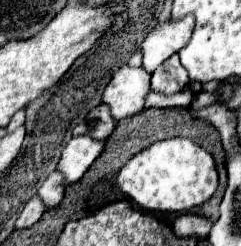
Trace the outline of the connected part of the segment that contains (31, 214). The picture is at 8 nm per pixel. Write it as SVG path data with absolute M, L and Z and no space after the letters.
M32 196L32 198L24 204L22 214L18 216L16 228L20 228L20 230L22 230L22 228L30 228L32 224L36 224L36 222L42 218L44 210L46 210L46 206L44 206L42 198L40 198L40 196Z

